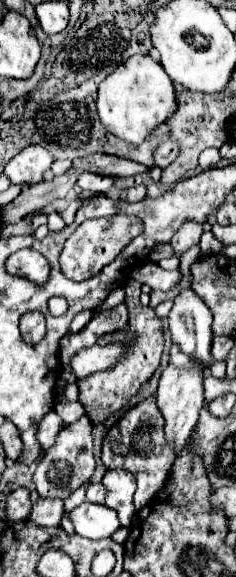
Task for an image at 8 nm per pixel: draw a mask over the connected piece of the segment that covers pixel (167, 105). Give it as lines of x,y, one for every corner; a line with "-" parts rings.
132,56
100,82
96,98
98,116
104,128
128,144
142,144
150,134
176,112
178,98
172,80
152,56

